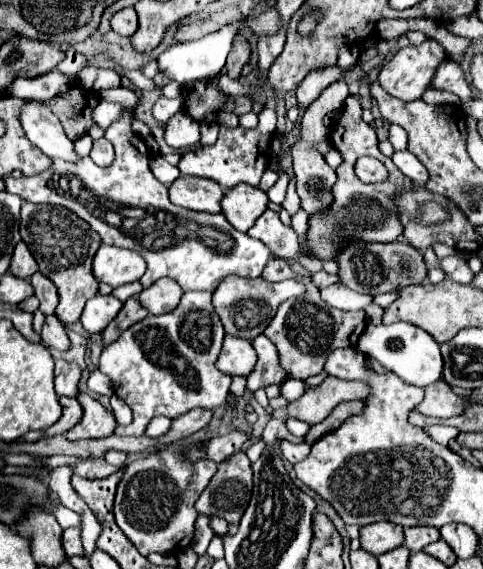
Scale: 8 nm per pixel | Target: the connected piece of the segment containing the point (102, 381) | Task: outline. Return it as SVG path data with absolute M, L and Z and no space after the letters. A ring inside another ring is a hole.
M98 369L90 373L88 389L90 389L92 393L100 393L100 395L108 395L108 397L114 393L114 391L112 391L112 383L110 383L110 379L108 379L104 373L100 373Z

